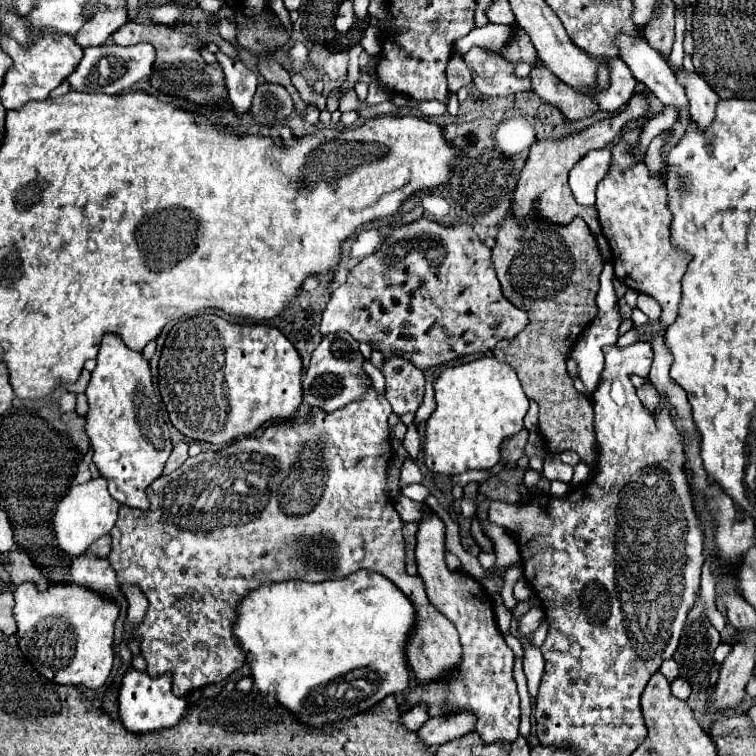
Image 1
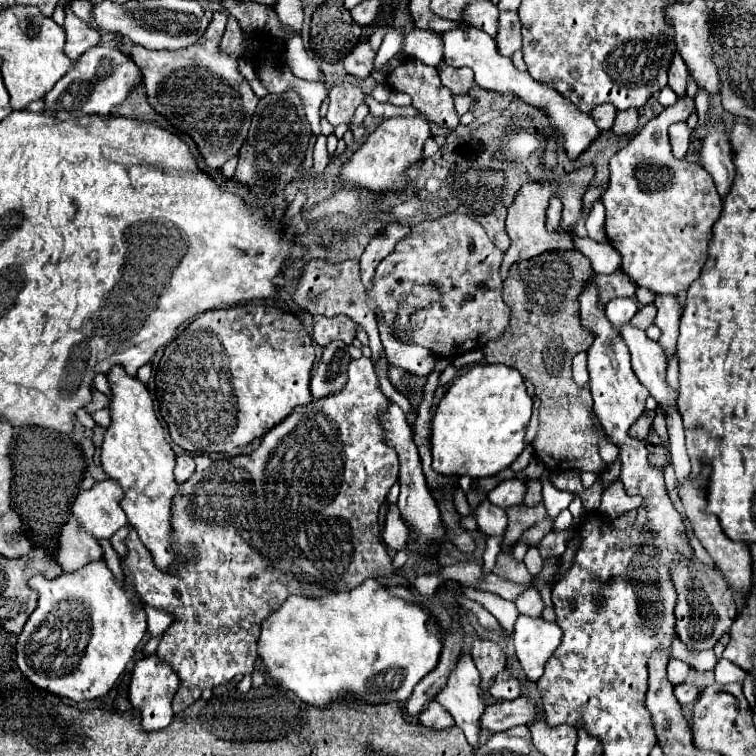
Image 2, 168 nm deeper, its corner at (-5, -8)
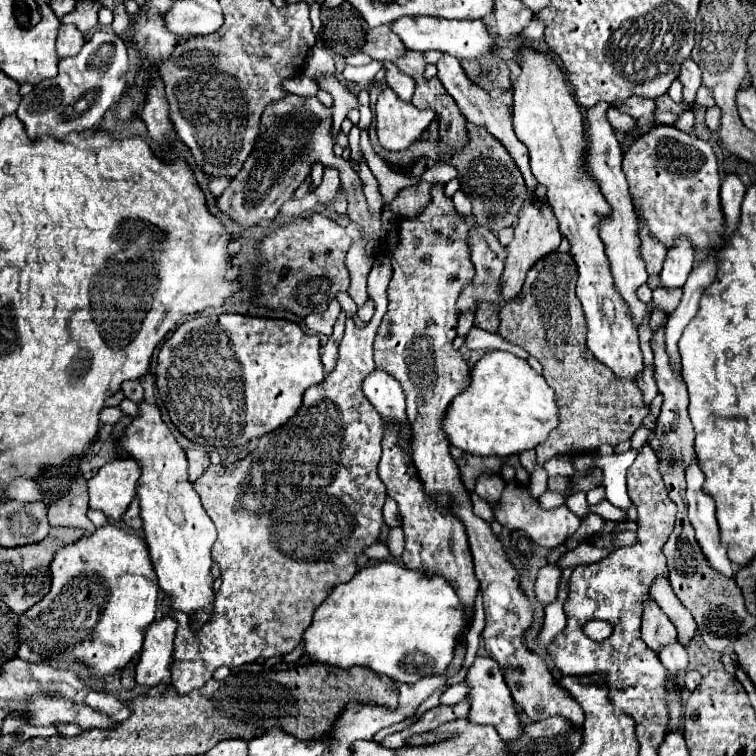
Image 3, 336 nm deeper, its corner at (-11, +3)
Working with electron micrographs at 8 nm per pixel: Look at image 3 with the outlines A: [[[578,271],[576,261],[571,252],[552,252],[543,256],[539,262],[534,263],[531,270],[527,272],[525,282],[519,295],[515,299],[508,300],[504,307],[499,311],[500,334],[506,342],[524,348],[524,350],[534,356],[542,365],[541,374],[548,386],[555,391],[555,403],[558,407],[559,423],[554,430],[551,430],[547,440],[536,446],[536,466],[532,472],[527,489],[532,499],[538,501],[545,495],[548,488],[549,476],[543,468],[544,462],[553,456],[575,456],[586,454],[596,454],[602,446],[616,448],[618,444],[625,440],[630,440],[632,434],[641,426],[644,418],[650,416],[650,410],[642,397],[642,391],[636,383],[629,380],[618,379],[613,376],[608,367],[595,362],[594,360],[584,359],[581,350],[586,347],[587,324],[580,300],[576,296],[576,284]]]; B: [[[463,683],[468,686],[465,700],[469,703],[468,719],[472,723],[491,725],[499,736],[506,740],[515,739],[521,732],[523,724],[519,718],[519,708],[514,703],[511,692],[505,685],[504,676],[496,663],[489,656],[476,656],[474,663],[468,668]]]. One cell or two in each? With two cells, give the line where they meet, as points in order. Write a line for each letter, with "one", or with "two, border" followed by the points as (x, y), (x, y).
A: one
B: one

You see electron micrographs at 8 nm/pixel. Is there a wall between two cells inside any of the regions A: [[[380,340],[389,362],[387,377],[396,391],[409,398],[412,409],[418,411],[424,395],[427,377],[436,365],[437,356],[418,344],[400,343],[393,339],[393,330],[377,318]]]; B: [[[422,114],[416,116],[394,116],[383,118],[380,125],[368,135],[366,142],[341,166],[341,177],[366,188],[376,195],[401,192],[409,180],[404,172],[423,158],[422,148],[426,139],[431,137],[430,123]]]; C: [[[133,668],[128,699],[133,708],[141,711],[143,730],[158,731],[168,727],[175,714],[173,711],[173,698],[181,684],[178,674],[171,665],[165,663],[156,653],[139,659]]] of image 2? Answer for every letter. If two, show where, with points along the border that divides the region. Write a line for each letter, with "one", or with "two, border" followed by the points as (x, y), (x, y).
A: two, border (389, 364), (401, 366), (406, 370), (425, 376)
B: one
C: one

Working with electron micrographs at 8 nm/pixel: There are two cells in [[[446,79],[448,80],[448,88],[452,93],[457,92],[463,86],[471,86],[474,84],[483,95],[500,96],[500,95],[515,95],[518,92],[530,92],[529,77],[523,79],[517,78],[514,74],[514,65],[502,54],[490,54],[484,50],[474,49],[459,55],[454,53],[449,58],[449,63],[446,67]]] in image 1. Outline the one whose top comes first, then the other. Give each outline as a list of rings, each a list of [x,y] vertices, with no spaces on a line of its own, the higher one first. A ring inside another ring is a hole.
[[[474,49],[462,55],[472,73],[472,84],[483,95],[515,95],[530,92],[529,77],[517,78],[514,65],[502,54],[490,54]]]
[[[458,53],[452,54],[449,58],[445,73],[449,91],[452,93],[457,94],[461,87],[472,84],[472,73]]]

